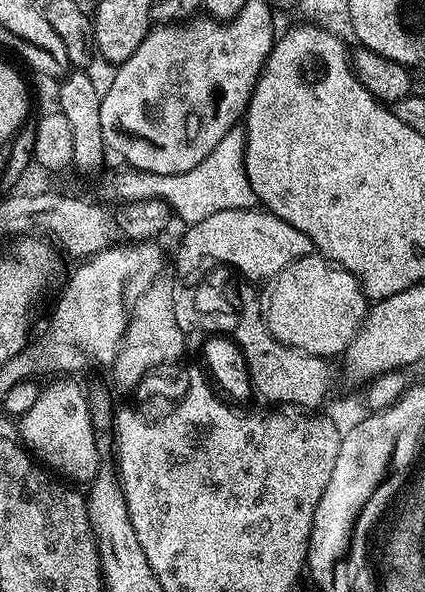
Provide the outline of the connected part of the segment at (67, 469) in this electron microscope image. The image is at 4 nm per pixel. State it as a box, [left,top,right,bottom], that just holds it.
[18,378,100,483]

